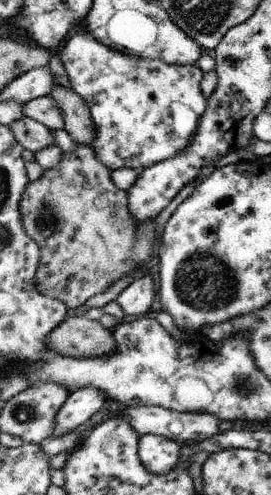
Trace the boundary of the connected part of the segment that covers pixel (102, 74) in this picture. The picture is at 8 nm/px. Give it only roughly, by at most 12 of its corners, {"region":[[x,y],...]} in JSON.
{"region":[[82,24],[59,52],[110,171],[193,143],[197,65],[121,54]]}

